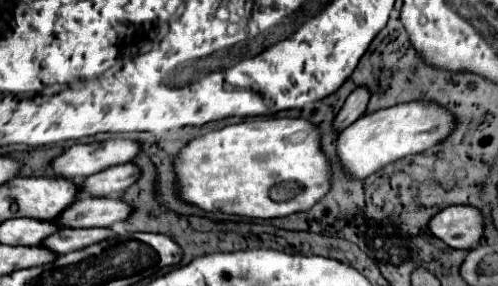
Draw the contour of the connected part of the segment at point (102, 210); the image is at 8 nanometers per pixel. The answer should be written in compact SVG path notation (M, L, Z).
M81 195L57 221L63 227L111 227L117 221L125 221L133 207L121 199L89 197Z

